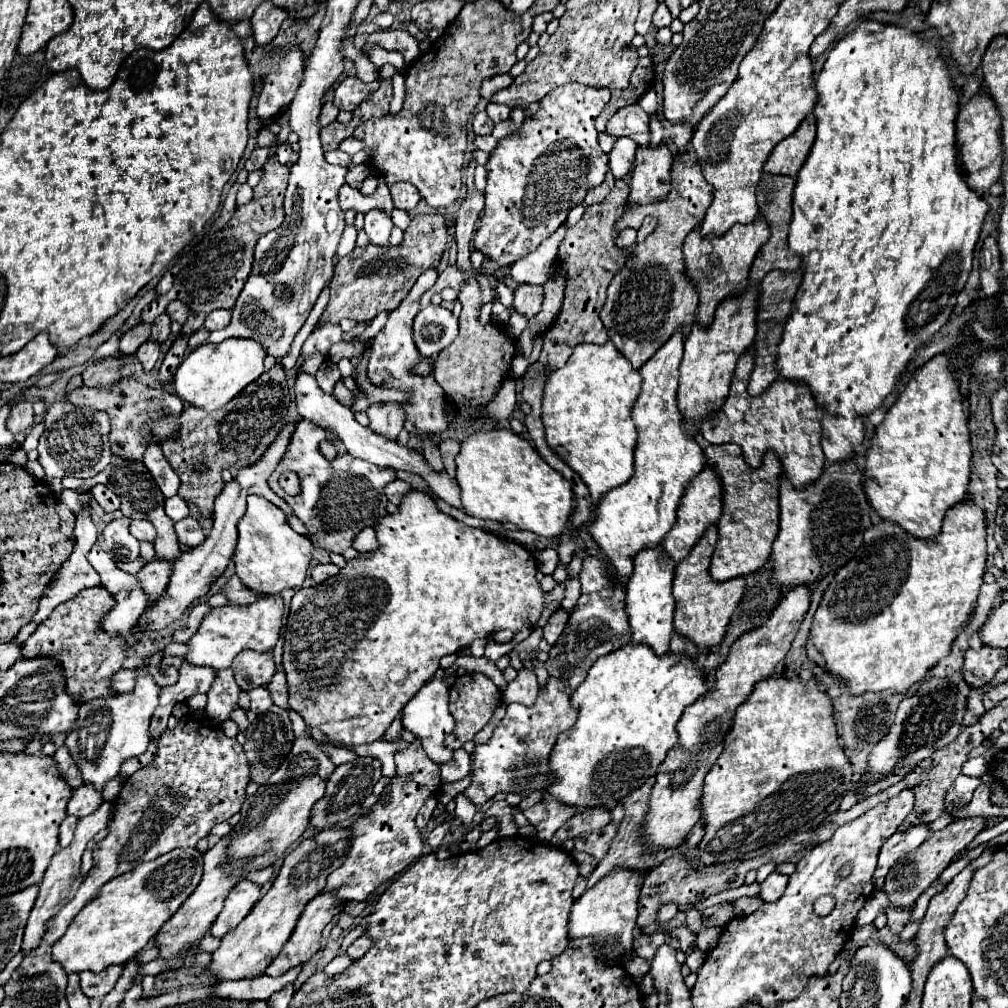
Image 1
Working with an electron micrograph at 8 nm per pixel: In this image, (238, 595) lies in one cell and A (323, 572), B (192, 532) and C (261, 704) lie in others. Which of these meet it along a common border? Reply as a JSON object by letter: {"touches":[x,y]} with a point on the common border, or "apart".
{"A":"apart","B":"apart","C":"apart"}

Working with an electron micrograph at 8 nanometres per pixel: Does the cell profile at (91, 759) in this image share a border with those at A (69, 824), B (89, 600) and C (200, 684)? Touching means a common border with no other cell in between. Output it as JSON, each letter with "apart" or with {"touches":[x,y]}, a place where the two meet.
{"A":"apart","B":{"touches":[97,697]},"C":{"touches":[152,713]}}

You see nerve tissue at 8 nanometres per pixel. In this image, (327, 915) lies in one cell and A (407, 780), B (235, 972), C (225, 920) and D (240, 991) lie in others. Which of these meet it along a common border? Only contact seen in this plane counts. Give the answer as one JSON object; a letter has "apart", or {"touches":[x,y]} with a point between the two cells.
{"A":{"touches":[334,896]},"B":{"touches":[292,930]},"C":"apart","D":{"touches":[283,973]}}

